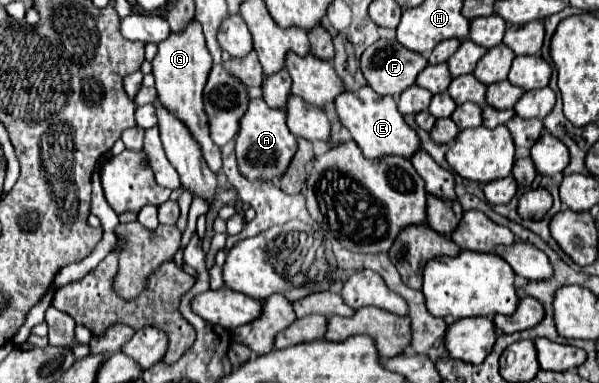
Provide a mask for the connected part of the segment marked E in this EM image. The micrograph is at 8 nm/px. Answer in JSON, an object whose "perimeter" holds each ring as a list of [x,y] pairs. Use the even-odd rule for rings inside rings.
{"perimeter":[[[370,85],[360,87],[358,91],[344,91],[336,99],[336,111],[340,117],[340,123],[350,131],[356,145],[362,149],[364,157],[378,159],[384,155],[402,155],[412,157],[412,153],[420,147],[416,131],[404,121],[402,113],[396,109],[394,97],[380,97]]]}

